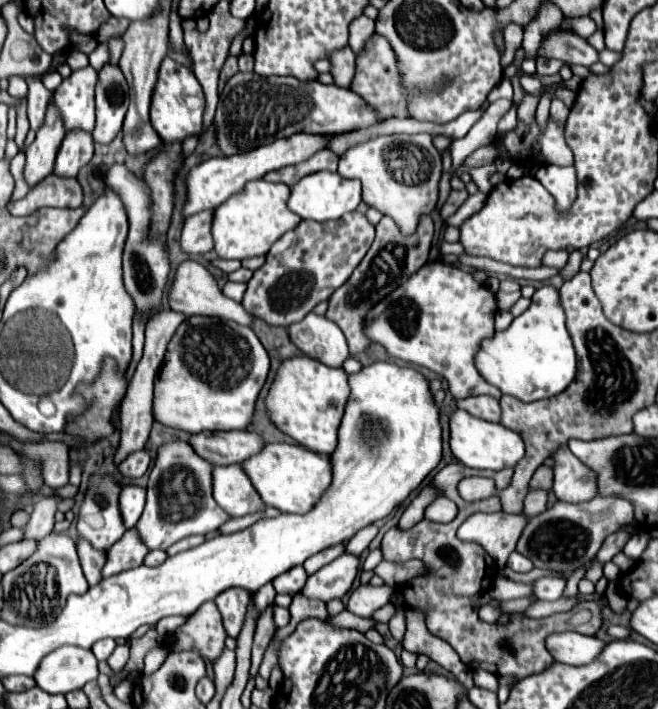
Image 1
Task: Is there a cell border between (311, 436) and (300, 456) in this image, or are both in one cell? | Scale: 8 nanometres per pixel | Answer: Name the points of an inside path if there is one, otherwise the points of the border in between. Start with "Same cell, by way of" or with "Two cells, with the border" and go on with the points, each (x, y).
Two cells, with the border (300, 445), (307, 447), (308, 449), (310, 449), (310, 451), (315, 451), (316, 453), (318, 453), (318, 455), (331, 456)

